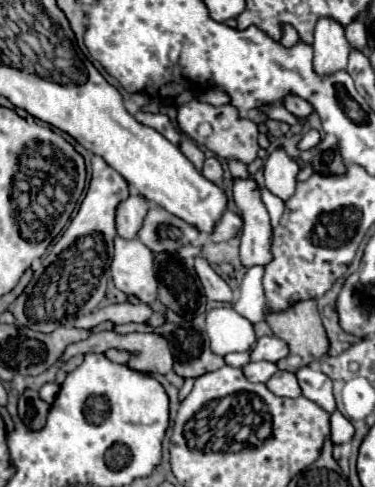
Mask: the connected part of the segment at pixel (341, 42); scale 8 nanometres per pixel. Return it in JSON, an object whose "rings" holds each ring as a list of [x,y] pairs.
{"rings":[[[322,18],[314,30],[314,70],[318,74],[332,74],[344,70],[348,64],[350,42],[342,24],[330,18]]]}

